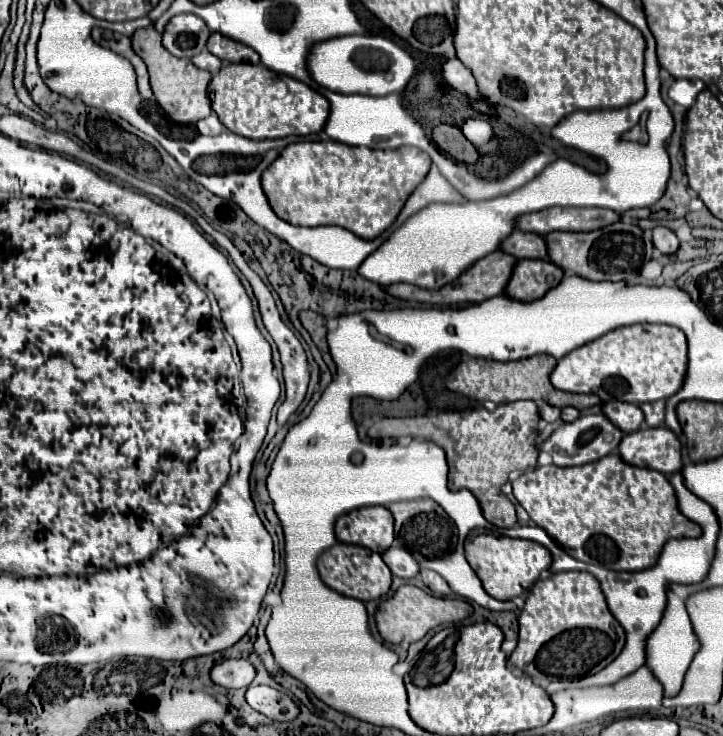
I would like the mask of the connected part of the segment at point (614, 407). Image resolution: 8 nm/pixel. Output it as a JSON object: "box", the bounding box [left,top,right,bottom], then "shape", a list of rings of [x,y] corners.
{"box":[601,400,645,434],"shape":[[[609,400],[601,406],[603,414],[613,422],[617,424],[617,428],[621,428],[621,432],[629,434],[629,432],[635,432],[641,428],[645,416],[643,412],[639,410],[637,404],[629,404],[629,402],[619,402],[619,400]]]}

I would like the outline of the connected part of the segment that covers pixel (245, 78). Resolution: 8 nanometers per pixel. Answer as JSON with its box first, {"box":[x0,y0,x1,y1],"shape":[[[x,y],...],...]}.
{"box":[211,64,329,140],"shape":[[[225,64],[211,80],[211,106],[227,130],[251,140],[317,134],[329,116],[327,98],[261,64]]]}

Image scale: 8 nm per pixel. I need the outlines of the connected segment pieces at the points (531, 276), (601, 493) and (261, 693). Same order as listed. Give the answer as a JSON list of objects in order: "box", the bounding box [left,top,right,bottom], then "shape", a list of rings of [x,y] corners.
[{"box":[505,260,563,302],"shape":[[[517,260],[517,268],[513,268],[505,294],[513,300],[531,302],[545,296],[545,292],[555,288],[561,278],[563,270],[549,260]]]},{"box":[513,456,701,572],"shape":[[[605,456],[597,462],[573,468],[559,468],[551,464],[529,470],[513,480],[513,496],[525,508],[529,518],[553,540],[557,540],[569,556],[587,564],[605,566],[609,570],[633,572],[651,568],[657,564],[659,552],[667,540],[701,536],[701,528],[679,512],[675,490],[667,476],[657,470],[629,466],[621,460],[621,456]]]},{"box":[245,686,299,720],"shape":[[[249,686],[245,692],[245,700],[257,712],[269,716],[271,720],[293,720],[299,714],[299,708],[293,700],[271,686]]]}]

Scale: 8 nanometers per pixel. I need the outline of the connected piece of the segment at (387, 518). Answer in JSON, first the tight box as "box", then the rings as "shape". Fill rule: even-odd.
{"box":[335,506,393,554],"shape":[[[367,506],[339,516],[335,524],[339,542],[365,546],[383,554],[393,542],[393,516],[385,506]]]}

